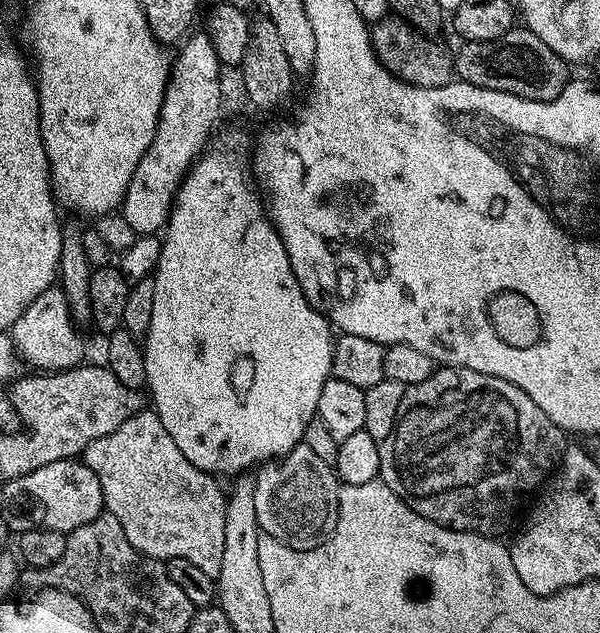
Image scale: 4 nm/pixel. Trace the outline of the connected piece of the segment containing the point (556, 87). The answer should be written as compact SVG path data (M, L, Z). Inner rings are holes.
M525 26L510 28L501 38L492 40L468 40L460 43L459 53L454 53L454 75L464 84L481 86L485 90L501 90L505 94L513 94L530 100L556 100L563 93L569 79L568 61L562 60L557 53L549 50L537 34L533 34Z

